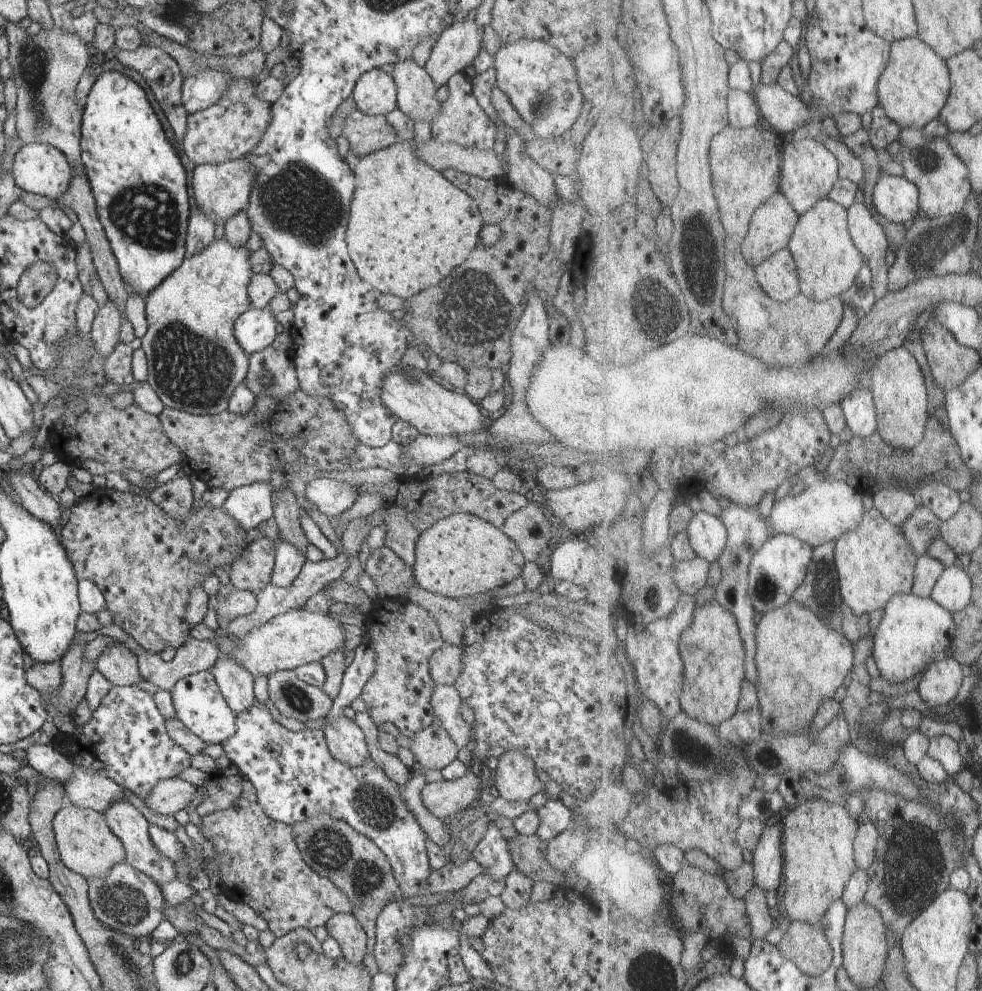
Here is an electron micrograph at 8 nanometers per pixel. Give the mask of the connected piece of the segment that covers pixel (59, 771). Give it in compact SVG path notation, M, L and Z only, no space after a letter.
M54 744L34 745L26 750L28 765L36 769L44 778L54 779L63 785L73 776L73 761L69 755L58 752Z

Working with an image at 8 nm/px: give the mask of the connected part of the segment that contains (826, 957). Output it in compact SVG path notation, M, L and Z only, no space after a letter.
M794 921L783 940L778 944L787 957L811 975L821 975L835 962L835 950L825 926Z

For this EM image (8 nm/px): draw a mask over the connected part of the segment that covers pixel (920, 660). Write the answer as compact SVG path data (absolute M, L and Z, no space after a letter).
M916 593L897 594L886 608L884 619L874 635L874 656L877 658L878 667L882 676L887 681L906 682L916 678L922 672L928 672L932 664L942 660L948 655L950 648L956 642L958 634L958 622L954 613L932 597L921 597Z

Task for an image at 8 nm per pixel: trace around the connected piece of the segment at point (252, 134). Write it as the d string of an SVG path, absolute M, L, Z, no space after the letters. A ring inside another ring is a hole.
M234 77L227 91L204 110L189 113L183 138L184 154L196 165L218 165L241 159L262 140L273 117L273 103L256 97L254 78Z

